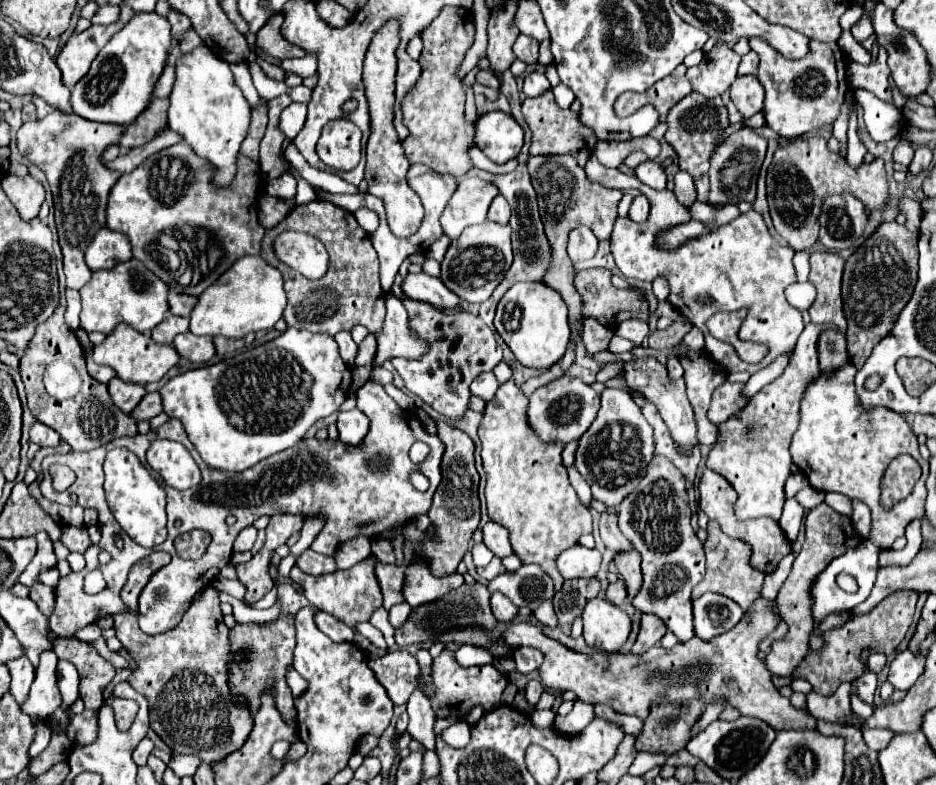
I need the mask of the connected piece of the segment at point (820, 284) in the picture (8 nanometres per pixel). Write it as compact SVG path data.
M814 252L810 258L810 282L818 290L818 298L812 304L810 318L814 324L834 322L840 330L846 330L846 318L842 312L842 298L840 298L840 282L844 260L832 252Z

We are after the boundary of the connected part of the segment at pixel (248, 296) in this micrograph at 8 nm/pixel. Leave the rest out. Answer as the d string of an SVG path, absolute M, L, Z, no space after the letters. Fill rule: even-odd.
M260 256L238 258L214 284L200 296L190 314L189 331L193 334L222 335L226 338L244 338L248 332L270 330L280 320L286 308L286 294L282 288L282 274Z

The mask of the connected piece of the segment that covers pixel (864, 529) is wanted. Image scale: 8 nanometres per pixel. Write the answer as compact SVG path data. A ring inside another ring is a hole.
M852 502L854 506L854 514L852 514L852 522L858 530L858 534L862 538L868 538L870 536L870 524L872 524L872 518L870 518L870 508L862 502Z

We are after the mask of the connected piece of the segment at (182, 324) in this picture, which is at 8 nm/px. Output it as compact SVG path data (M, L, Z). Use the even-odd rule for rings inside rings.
M168 314L154 330L152 330L152 340L158 344L172 344L172 340L188 330L188 318L172 316Z

